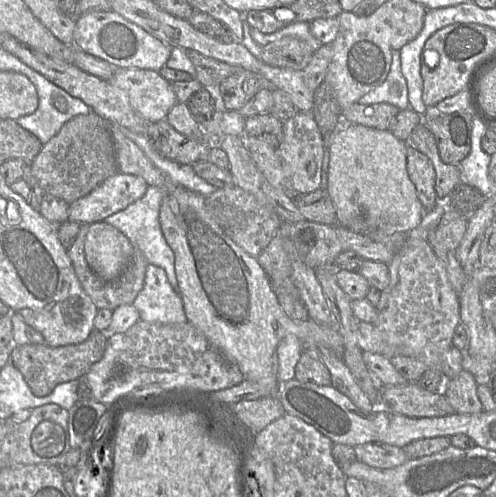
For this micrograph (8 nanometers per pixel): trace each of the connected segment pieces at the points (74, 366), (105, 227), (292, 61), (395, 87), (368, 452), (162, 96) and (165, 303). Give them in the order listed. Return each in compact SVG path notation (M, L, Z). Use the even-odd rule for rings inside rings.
M93 330L88 338L79 344L59 347L50 347L45 343L13 345L11 362L22 373L32 393L36 397L45 397L50 395L56 386L85 376L92 365L102 359L107 342L107 332Z
M106 222L87 226L84 252L91 270L102 280L112 281L126 269L133 255L129 239Z
M285 36L263 46L261 60L274 67L303 71L314 53L305 41Z
M393 50L390 71L385 81L362 96L358 103L363 105L388 103L400 110L410 109L408 87L401 70L400 51Z
M379 442L357 445L354 452L356 460L377 469L393 468L407 461L403 448Z
M117 68L109 83L123 90L129 100L130 106L148 123L155 123L166 119L166 116L177 98L171 87L171 83L165 80L159 72L140 68Z
M148 264L144 286L133 306L140 320L155 324L183 324L187 322L183 302L167 279L165 271Z

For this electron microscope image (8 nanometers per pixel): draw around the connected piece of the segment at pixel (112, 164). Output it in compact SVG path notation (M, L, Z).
M95 113L74 116L42 145L29 165L44 194L52 195L70 205L119 172L110 123Z

